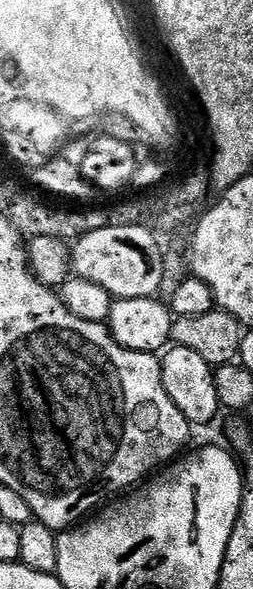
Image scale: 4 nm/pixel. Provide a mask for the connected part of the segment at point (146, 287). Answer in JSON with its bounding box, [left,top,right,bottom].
[71,227,164,300]

